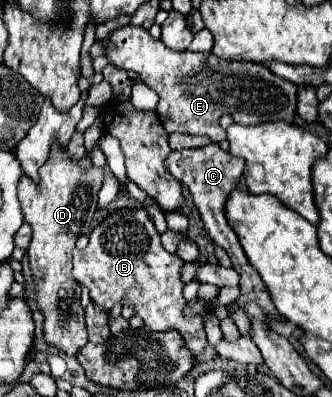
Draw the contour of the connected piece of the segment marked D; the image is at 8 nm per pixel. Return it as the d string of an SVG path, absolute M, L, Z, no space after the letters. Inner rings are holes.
M53 143L49 151L49 159L39 169L39 183L31 181L25 173L19 179L19 201L25 215L25 221L33 227L33 241L27 249L31 271L37 285L37 305L43 311L45 323L45 339L55 345L57 349L65 351L67 355L75 355L77 349L81 349L87 343L87 327L85 327L85 313L81 307L81 287L71 275L71 251L75 247L75 241L79 237L79 229L89 229L93 215L97 211L97 193L103 183L103 169L101 167L79 167L77 159L73 159L65 147Z

